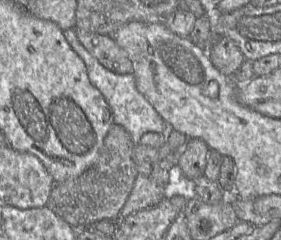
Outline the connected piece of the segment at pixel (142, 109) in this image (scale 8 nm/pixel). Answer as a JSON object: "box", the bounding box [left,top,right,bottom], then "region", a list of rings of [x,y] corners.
{"box":[63,29,166,145],"region":[[[74,29],[63,30],[63,33],[72,49],[84,61],[91,84],[102,93],[111,107],[114,124],[121,125],[129,133],[135,145],[140,144],[140,139],[146,132],[162,133],[164,131],[166,122],[138,91],[132,73],[118,74],[107,69],[80,43]]]}

